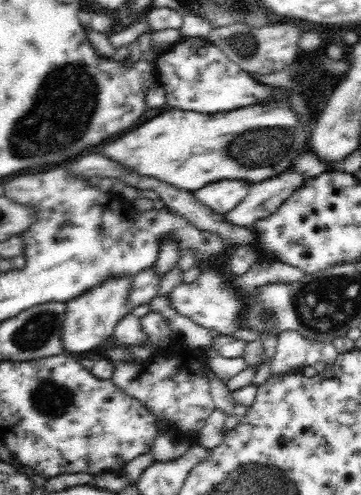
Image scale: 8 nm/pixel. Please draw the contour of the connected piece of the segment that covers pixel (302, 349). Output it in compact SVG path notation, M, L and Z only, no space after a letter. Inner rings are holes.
M285 329L279 333L278 345L276 347L276 353L273 355L273 375L278 374L298 374L302 372L304 367L310 367L321 360L321 353L324 346L327 343L325 341L314 341L306 339L300 332L292 329Z

